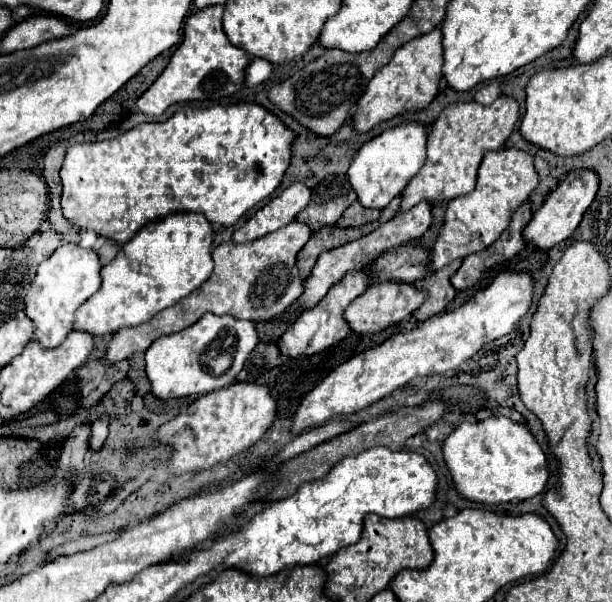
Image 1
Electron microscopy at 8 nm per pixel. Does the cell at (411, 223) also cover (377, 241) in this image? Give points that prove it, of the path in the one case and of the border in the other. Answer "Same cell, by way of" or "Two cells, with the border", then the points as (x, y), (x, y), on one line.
Same cell, by way of (397, 241)

